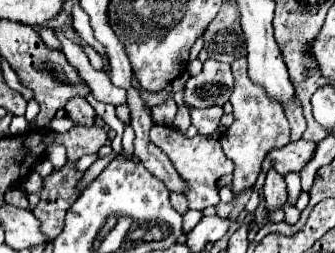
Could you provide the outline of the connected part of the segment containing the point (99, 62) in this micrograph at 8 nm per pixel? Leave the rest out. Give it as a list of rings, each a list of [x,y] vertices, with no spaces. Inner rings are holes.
[[[85,44],[85,46],[83,46],[83,50],[85,50],[85,54],[89,56],[89,62],[91,62],[91,66],[93,66],[95,70],[103,70],[103,68],[107,66],[107,62],[109,62],[109,60],[107,60],[105,56],[101,56],[99,52],[95,52],[89,44]]]

